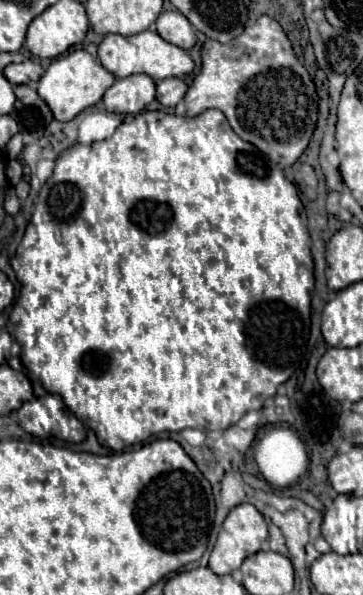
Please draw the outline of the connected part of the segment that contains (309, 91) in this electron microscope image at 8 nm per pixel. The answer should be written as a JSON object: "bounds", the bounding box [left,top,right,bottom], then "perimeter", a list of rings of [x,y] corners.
{"bounds":[185,16,317,166],"perimeter":[[[261,16],[253,24],[249,24],[231,44],[221,44],[217,40],[207,40],[201,50],[203,66],[201,72],[195,76],[193,84],[185,94],[185,106],[189,116],[197,116],[207,108],[221,110],[231,128],[241,136],[245,142],[255,144],[263,154],[267,154],[273,162],[281,166],[291,166],[307,148],[309,138],[315,130],[317,122],[317,92],[315,84],[311,82],[307,70],[299,64],[293,54],[291,42],[281,30],[279,22],[271,16]]]}

